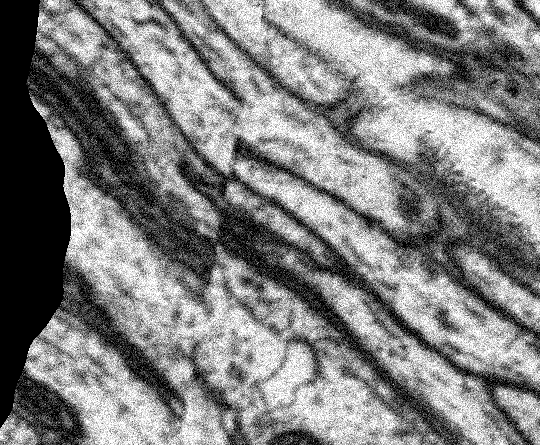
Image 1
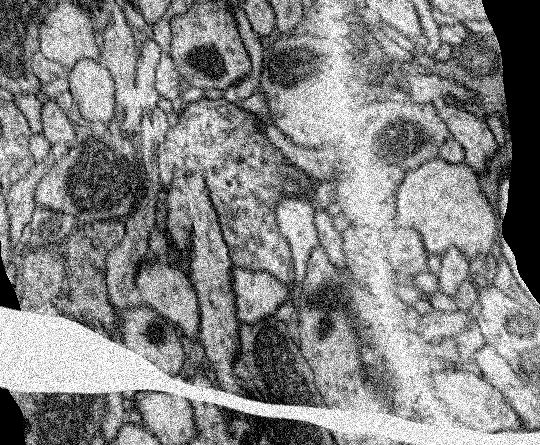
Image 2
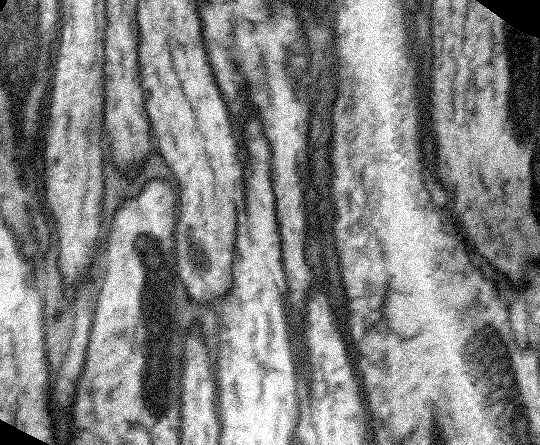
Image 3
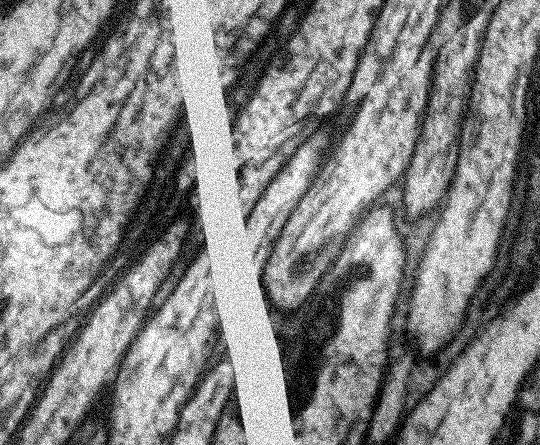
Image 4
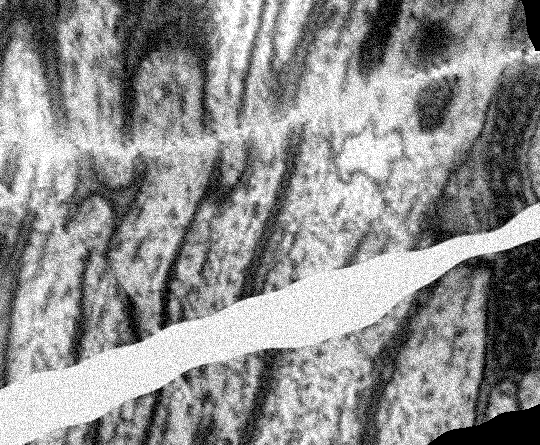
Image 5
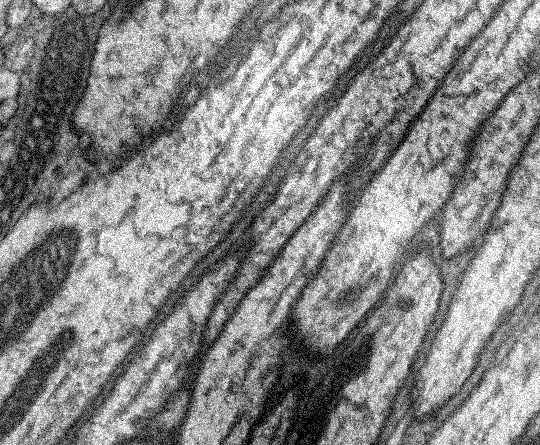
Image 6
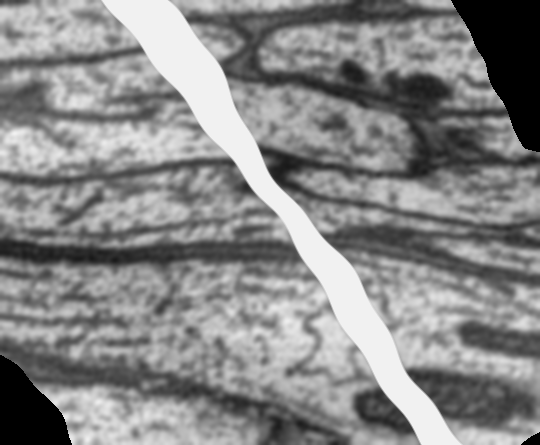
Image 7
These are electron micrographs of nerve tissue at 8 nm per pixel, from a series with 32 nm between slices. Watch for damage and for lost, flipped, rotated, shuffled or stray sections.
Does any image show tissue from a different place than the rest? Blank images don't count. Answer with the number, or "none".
2

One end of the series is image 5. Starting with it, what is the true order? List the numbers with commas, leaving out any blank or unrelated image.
5, 7, 6, 4, 3, 1

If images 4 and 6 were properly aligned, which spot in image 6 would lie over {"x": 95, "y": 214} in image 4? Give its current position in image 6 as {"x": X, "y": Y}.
{"x": 203, "y": 212}

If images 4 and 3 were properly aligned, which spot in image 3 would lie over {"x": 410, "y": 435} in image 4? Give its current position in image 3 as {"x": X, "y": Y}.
{"x": 37, "y": 395}

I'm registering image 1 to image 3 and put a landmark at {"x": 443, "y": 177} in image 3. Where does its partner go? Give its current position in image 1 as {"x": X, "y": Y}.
{"x": 156, "y": 399}

